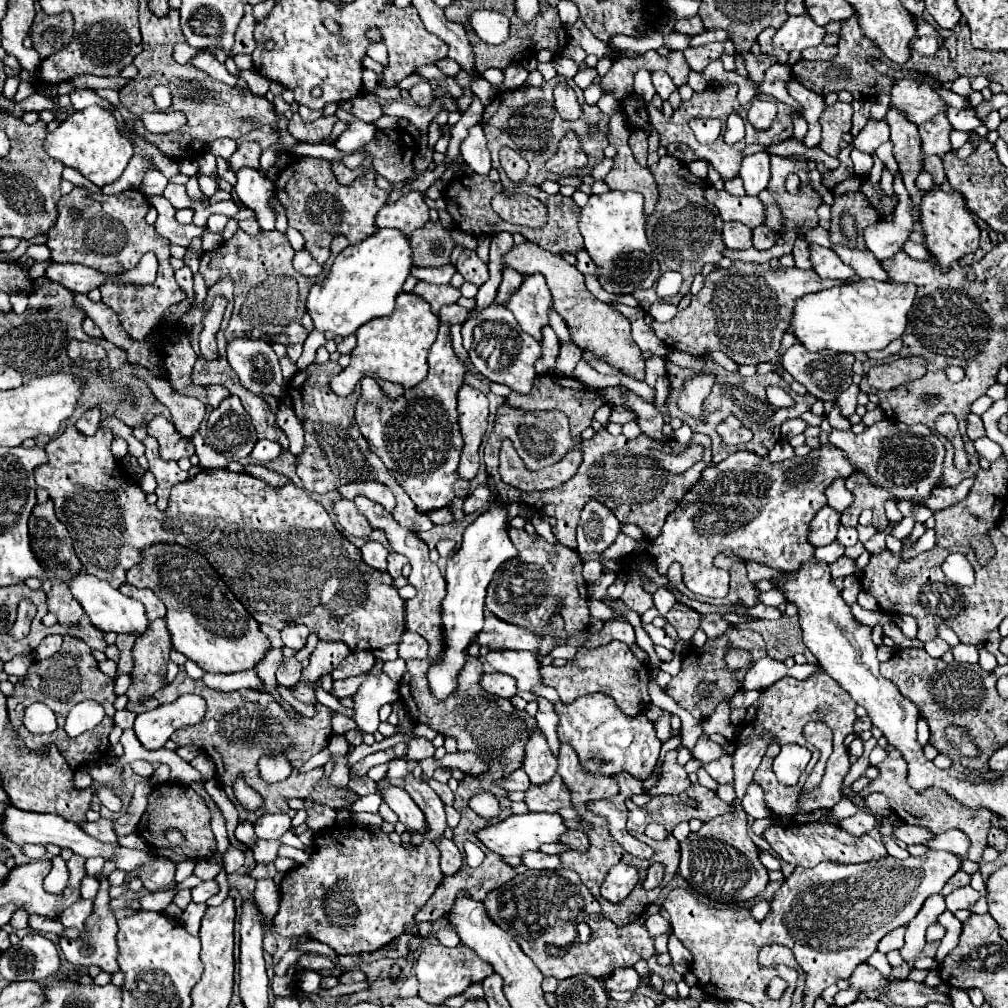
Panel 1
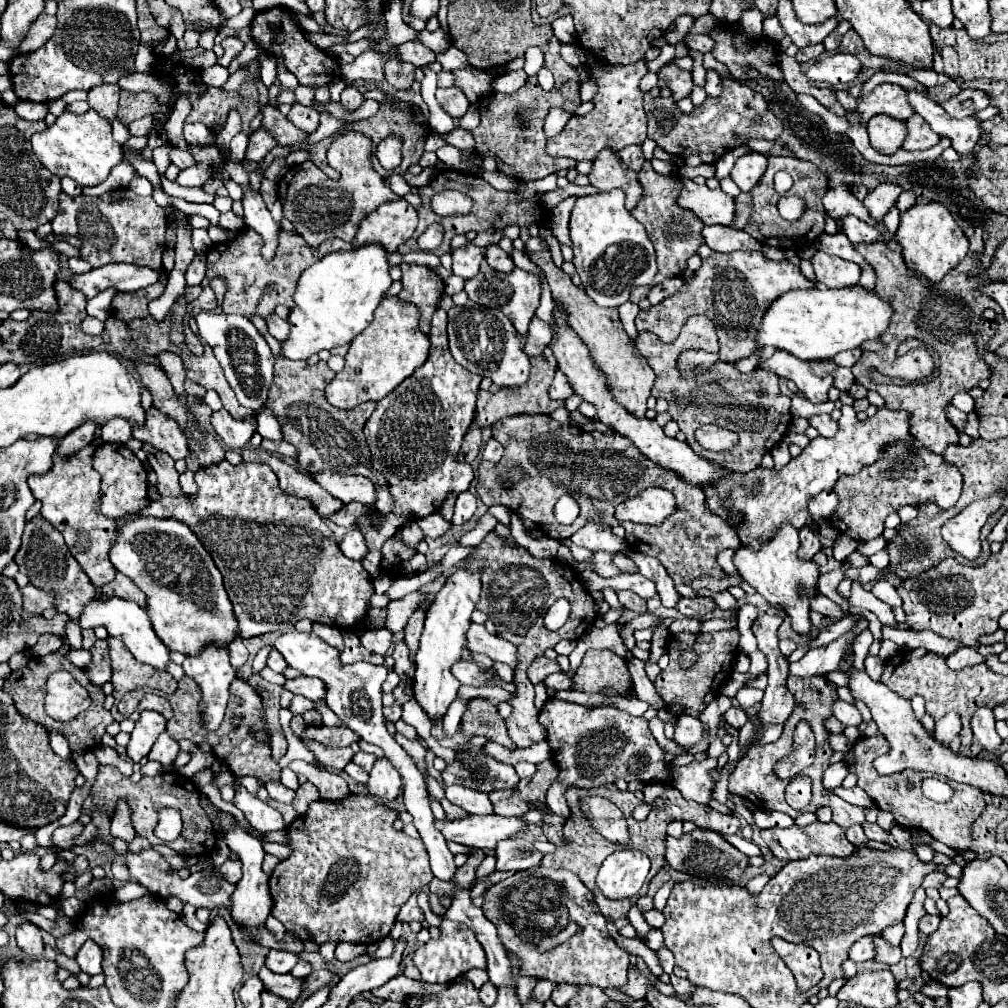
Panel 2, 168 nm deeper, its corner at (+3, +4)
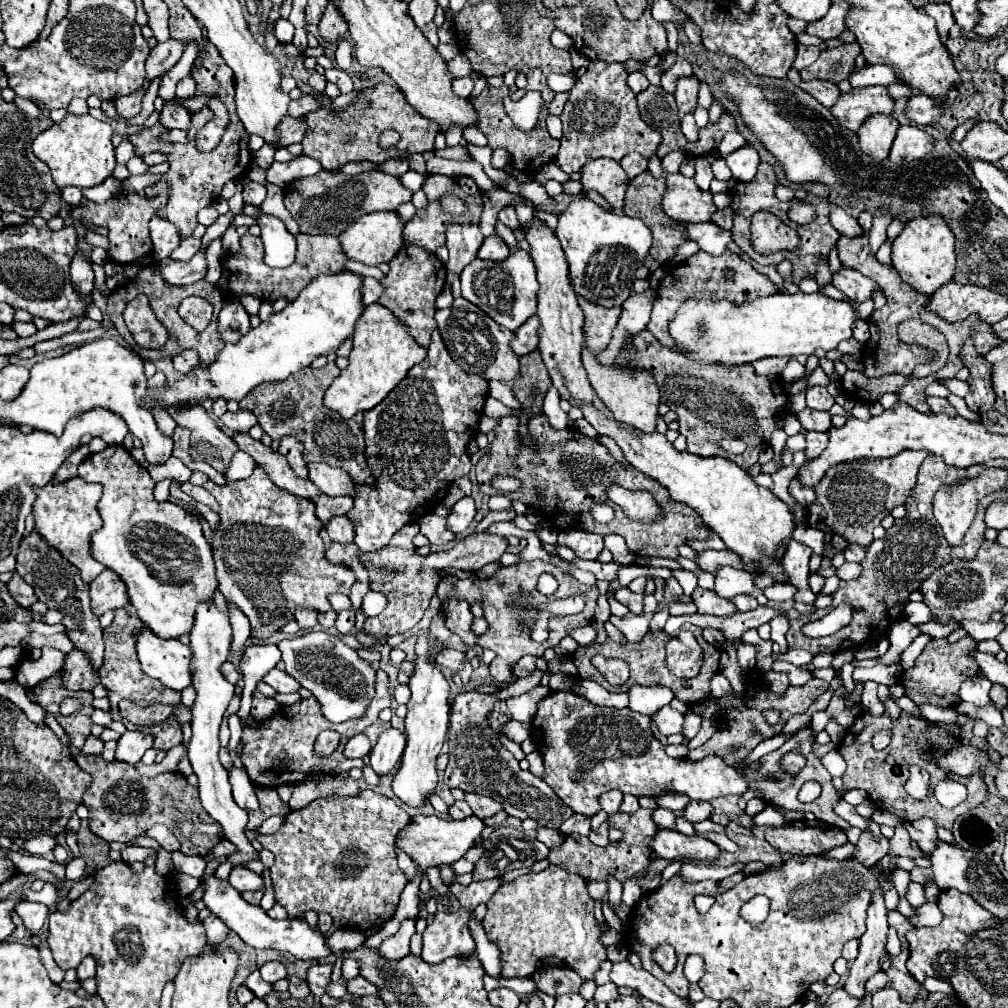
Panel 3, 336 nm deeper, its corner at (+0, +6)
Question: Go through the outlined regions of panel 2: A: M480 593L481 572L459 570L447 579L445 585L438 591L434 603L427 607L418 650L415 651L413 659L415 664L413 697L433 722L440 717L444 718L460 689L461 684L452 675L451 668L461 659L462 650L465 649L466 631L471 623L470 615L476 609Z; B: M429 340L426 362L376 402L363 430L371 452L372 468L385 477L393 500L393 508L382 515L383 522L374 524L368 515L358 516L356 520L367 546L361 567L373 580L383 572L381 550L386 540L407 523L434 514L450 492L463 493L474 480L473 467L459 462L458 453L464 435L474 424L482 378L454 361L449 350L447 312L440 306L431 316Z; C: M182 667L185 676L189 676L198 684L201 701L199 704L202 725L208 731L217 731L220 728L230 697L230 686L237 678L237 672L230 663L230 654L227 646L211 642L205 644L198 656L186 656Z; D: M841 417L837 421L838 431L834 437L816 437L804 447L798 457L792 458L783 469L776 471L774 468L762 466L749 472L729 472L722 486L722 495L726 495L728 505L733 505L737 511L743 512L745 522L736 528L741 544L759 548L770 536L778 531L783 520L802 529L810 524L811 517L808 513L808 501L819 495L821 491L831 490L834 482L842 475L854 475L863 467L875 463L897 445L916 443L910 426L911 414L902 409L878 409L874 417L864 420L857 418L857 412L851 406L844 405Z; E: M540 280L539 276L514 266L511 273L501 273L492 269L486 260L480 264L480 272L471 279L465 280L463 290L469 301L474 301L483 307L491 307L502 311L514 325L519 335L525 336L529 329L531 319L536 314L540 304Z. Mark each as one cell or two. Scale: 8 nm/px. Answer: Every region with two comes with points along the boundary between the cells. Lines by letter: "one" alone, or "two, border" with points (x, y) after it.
A: one
B: one
C: one
D: one
E: one

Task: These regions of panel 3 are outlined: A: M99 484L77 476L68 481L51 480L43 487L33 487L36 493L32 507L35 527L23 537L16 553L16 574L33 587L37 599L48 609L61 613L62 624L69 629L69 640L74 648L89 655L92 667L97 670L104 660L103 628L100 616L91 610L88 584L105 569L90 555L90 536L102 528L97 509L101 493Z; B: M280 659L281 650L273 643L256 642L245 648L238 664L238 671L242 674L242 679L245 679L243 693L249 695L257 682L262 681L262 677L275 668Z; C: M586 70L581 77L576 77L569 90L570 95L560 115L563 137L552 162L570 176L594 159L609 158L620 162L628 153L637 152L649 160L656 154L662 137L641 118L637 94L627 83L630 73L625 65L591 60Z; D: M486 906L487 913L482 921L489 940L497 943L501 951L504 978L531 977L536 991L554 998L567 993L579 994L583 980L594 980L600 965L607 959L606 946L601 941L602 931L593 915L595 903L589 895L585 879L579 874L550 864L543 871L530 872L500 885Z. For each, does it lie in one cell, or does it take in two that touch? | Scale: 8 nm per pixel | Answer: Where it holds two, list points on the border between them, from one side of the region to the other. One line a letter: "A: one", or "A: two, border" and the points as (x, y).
A: two, border (34, 530), (76, 568), (80, 577), (87, 584)
B: one
C: one
D: two, border (531, 977), (542, 968), (563, 965), (572, 968), (584, 979)

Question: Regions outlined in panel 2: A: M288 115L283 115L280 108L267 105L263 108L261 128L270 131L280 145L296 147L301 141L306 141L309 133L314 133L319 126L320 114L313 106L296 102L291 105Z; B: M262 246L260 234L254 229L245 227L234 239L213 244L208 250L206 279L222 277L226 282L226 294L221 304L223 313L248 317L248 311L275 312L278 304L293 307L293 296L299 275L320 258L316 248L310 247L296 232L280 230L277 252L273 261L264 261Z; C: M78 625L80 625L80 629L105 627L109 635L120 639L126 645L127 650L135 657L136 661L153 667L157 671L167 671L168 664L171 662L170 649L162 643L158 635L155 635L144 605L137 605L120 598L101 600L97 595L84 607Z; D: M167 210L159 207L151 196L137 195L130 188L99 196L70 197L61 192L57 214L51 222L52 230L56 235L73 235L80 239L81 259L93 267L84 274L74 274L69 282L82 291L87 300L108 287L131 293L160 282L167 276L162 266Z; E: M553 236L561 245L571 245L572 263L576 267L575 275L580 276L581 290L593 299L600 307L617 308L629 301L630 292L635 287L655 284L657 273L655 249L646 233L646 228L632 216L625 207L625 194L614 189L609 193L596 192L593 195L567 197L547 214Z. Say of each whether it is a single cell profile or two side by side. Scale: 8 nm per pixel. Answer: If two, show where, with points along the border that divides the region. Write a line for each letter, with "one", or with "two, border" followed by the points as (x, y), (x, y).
A: two, border (287, 115), (286, 117), (291, 122), (308, 134)
B: one
C: one
D: two, border (93, 268), (110, 262), (123, 262), (150, 266), (163, 271)
E: two, border (576, 198), (568, 220), (571, 244)

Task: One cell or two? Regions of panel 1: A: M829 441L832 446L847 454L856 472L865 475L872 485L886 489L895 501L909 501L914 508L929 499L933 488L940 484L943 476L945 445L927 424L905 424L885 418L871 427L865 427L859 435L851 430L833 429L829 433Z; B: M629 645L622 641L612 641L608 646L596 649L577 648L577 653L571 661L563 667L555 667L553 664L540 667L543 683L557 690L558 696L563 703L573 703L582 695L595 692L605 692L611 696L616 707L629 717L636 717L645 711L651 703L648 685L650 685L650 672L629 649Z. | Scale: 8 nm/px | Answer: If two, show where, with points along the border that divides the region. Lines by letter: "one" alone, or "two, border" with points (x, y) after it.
A: one
B: one

